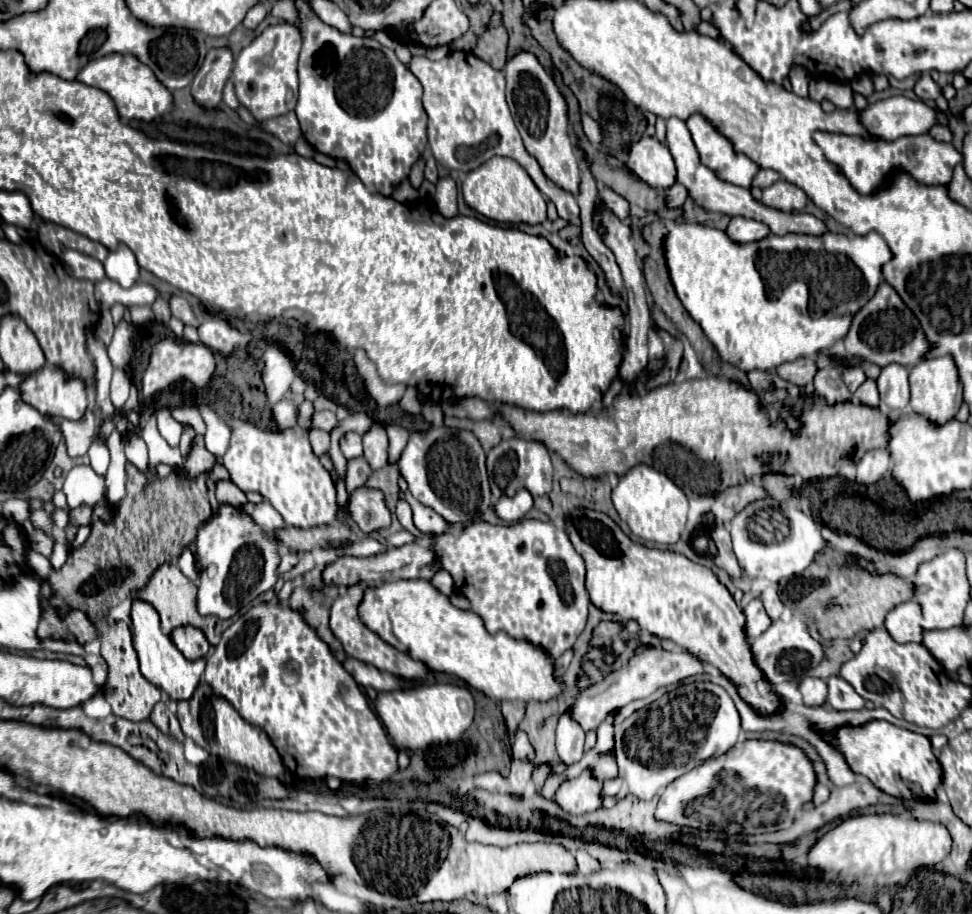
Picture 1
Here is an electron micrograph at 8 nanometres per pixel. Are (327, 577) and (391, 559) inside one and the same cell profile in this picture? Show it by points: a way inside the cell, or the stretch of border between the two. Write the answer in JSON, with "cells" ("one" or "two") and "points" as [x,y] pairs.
{"cells":"one","points":[[332,571],[348,562]]}

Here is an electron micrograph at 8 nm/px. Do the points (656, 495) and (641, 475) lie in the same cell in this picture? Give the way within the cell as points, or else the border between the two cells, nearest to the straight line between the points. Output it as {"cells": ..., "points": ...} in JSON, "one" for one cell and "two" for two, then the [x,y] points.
{"cells":"one","points":[[641,491]]}

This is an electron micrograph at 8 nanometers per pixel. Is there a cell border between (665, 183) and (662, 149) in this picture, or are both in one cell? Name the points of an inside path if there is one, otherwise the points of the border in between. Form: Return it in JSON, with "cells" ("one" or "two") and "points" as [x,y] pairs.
{"cells":"one","points":[[661,166]]}

